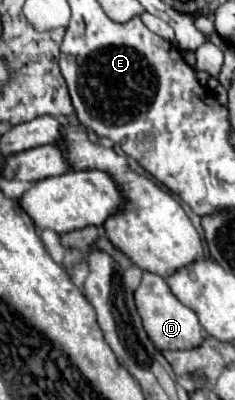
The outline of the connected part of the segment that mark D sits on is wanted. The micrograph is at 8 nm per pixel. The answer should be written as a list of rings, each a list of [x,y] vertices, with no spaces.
[[[144,272],[142,282],[134,292],[134,302],[136,302],[136,310],[142,318],[144,330],[148,334],[148,338],[156,344],[158,350],[186,350],[186,348],[194,348],[202,342],[202,328],[198,324],[194,310],[190,310],[188,306],[184,306],[182,302],[178,302],[174,298],[174,294],[170,292],[170,288],[166,286],[162,276]]]

